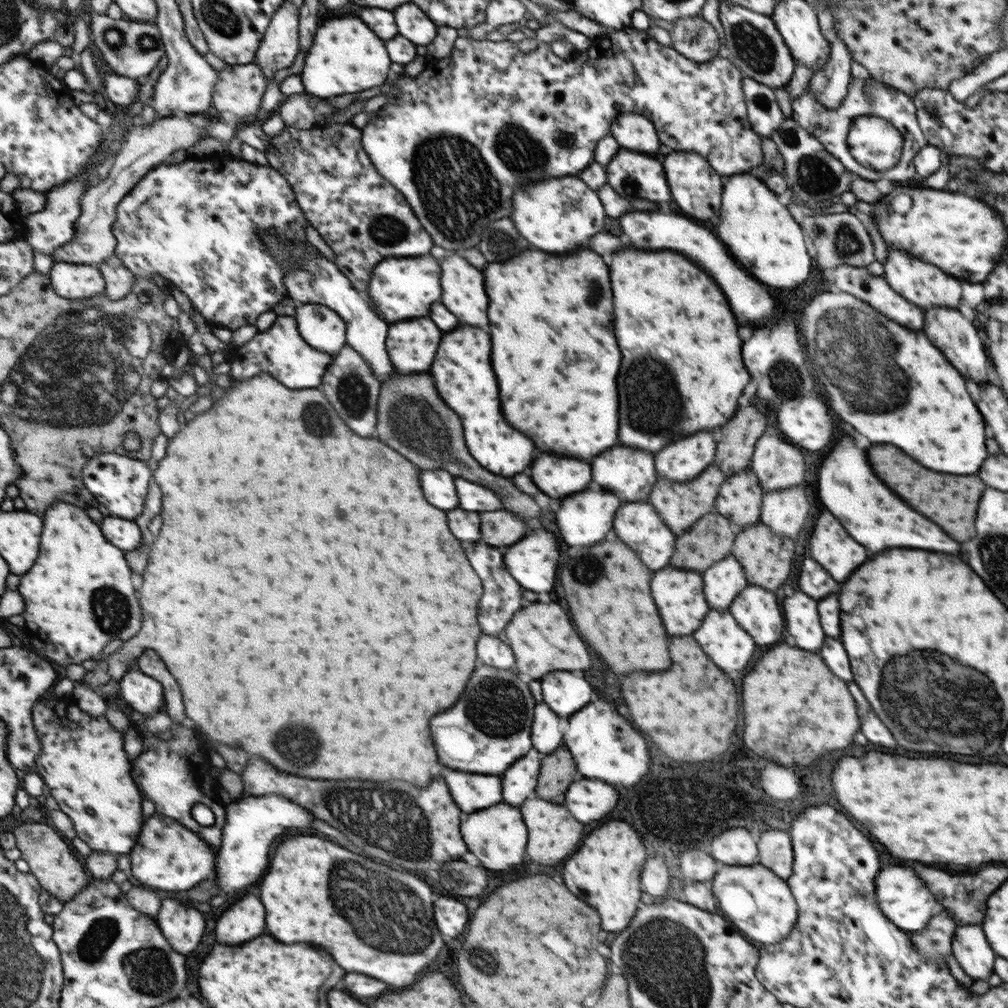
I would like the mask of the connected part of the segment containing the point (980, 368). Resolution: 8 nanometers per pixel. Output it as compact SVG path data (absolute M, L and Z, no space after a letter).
M931 308L931 312L927 312L927 328L923 328L923 332L927 332L927 336L931 336L931 340L935 340L939 348L943 348L943 356L947 356L947 360L951 360L951 364L955 364L955 368L959 368L963 376L971 378L975 384L987 382L987 354L977 338L977 328L969 320L965 320L957 310Z

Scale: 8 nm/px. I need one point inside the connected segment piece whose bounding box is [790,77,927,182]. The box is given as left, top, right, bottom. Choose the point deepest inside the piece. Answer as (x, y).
(864, 98)

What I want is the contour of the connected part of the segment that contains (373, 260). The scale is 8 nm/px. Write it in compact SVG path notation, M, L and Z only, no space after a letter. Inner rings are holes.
M321 122L309 130L285 125L279 135L269 137L269 146L265 151L270 165L290 181L308 222L334 251L336 265L362 294L365 295L365 290L370 288L371 274L379 262L389 256L427 254L433 246L431 237L419 226L399 189L373 164L362 143L362 129L352 124Z

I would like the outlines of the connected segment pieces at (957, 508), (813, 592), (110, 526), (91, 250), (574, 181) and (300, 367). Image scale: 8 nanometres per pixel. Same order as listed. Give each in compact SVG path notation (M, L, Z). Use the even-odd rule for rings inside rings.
M875 444L867 450L867 456L871 456L871 468L875 468L875 476L879 476L879 480L883 480L887 488L899 492L899 496L903 496L903 500L907 500L911 508L927 516L931 522L943 524L943 528L947 528L947 532L951 532L951 536L955 536L955 540L959 542L973 538L973 518L977 518L975 508L983 490L983 482L977 476L951 476L931 472L913 462L899 448L887 444Z
M805 558L801 562L797 584L799 584L799 592L807 592L807 596L815 596L815 600L821 600L839 590L835 580L831 580L830 573L811 558Z
M109 514L103 518L101 526L107 540L110 540L119 548L123 550L140 548L141 540L143 540L143 532L141 532L141 528L137 526L135 521Z
M205 116L159 118L155 119L151 125L145 126L137 123L121 144L109 178L101 181L97 186L91 186L83 196L82 213L76 222L74 237L65 246L54 250L53 261L99 266L109 256L116 254L118 240L114 233L114 224L120 202L148 172L151 172L151 169L166 162L171 154L175 154L177 150L187 150L197 146L202 138L209 135L210 124L212 124L211 120Z
M559 177L548 178L535 182L535 184L527 184L525 188L515 188L515 212L511 212L511 222L515 226L515 230L535 248L543 250L543 252L573 252L577 248L585 248L587 240L597 234L603 224L605 224L605 214L601 208L601 202L597 198L597 194L593 189L589 190L582 180L575 177Z
M278 316L275 324L266 332L256 335L237 349L237 358L233 358L231 375L245 381L259 374L267 373L279 376L287 388L317 388L321 384L327 369L333 363L334 355L321 352L307 344L299 332L298 320L295 316Z

